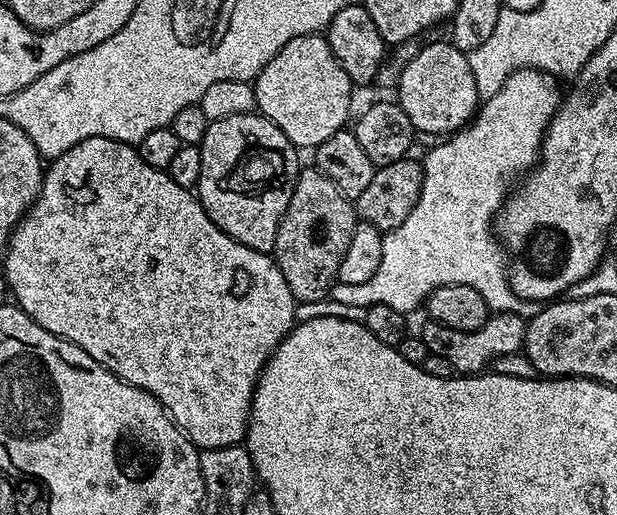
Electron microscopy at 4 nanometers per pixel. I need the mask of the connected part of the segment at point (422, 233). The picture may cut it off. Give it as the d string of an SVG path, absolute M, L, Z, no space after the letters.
M518 69L509 74L505 84L493 97L479 105L476 115L467 126L433 143L436 145L422 156L424 177L418 202L414 202L414 210L406 214L406 222L402 222L402 226L384 233L382 263L374 278L370 278L370 282L361 282L358 286L337 282L332 286L331 299L357 310L381 304L394 306L394 310L411 314L419 304L421 307L427 301L428 293L435 288L441 288L443 284L461 284L482 294L489 313L516 312L525 318L537 316L541 309L537 301L521 300L518 294L514 294L506 249L494 231L494 221L514 181L535 168L541 159L548 123L562 103L562 91L556 84L559 84L557 77L540 69Z

